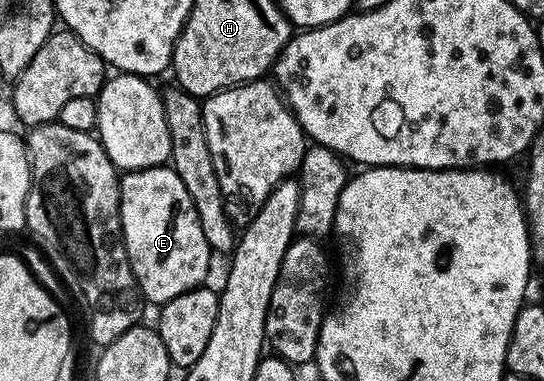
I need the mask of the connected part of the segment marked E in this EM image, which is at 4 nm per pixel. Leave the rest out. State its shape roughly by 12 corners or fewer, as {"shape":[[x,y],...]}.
{"shape":[[170,166],[127,172],[122,237],[149,303],[199,287],[212,253]]}

